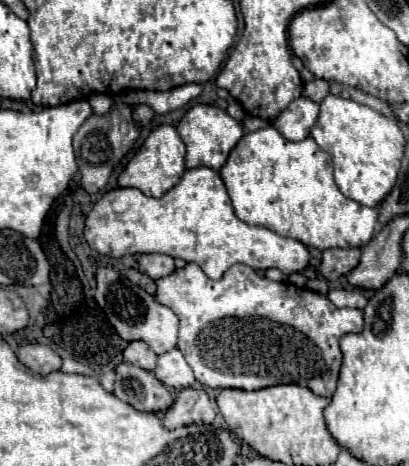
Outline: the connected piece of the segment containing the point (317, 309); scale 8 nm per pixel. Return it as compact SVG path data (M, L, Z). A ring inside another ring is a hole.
M186 263L184 269L178 269L172 275L158 279L156 287L158 289L154 299L160 305L170 307L180 319L178 349L186 357L196 379L204 387L212 389L236 387L254 391L278 383L298 383L312 389L316 395L332 397L338 383L338 371L342 365L342 351L338 347L338 341L346 333L358 333L364 323L360 309L338 309L334 303L328 303L328 297L320 293L314 293L306 287L298 289L292 283L288 283L286 287L286 283L260 277L252 267L246 265L234 265L224 275L224 279L212 281L196 263ZM226 329L230 329L228 333L232 333L232 345L222 339L222 333L226 333ZM226 347L232 351L232 359L226 357L226 353L230 353ZM216 351L222 351L222 355L216 357Z

